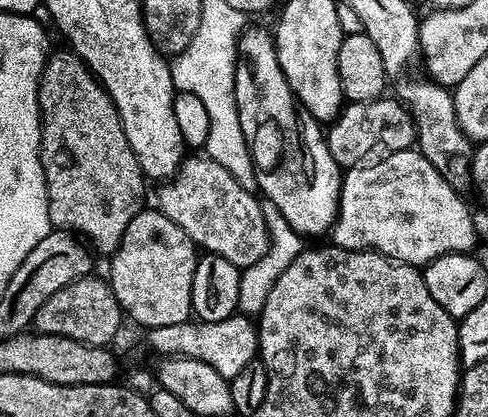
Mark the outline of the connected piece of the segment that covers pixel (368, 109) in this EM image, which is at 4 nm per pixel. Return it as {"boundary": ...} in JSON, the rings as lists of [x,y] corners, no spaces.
{"boundary":[[[382,95],[376,101],[355,101],[342,108],[328,126],[327,140],[331,155],[339,165],[360,167],[378,155],[414,148],[417,122],[408,107],[392,96]]]}

